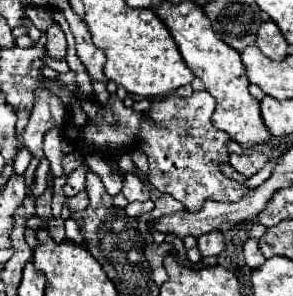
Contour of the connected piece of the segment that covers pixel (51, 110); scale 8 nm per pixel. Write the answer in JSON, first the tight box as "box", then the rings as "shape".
{"box":[22,89,66,159],"shape":[[[36,89],[36,103],[30,115],[30,121],[22,133],[24,139],[24,147],[32,153],[32,157],[36,159],[44,159],[44,151],[42,151],[42,143],[44,143],[44,135],[58,125],[64,125],[66,119],[66,105],[62,105],[62,101],[52,95],[48,89]]]}

